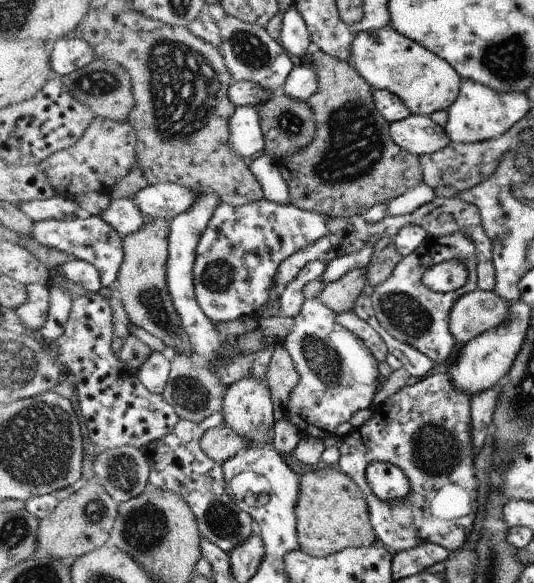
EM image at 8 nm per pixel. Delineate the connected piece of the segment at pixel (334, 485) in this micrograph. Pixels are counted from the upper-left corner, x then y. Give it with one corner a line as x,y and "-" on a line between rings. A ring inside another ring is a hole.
321,465
302,475
301,500
296,508
300,550
305,555
322,558
345,548
369,547
375,541
368,501
351,477
337,466

